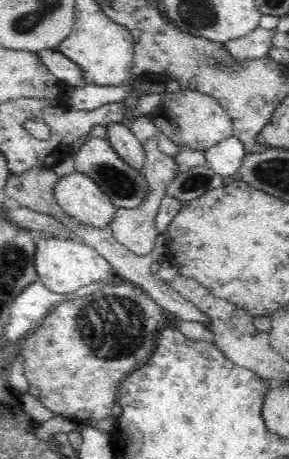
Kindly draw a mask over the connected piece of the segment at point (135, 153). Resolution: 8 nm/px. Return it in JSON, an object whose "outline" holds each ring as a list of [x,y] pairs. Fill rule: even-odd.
{"outline":[[[112,122],[107,126],[107,139],[119,157],[138,172],[144,171],[146,155],[143,142],[130,131],[128,126],[121,122]]]}

